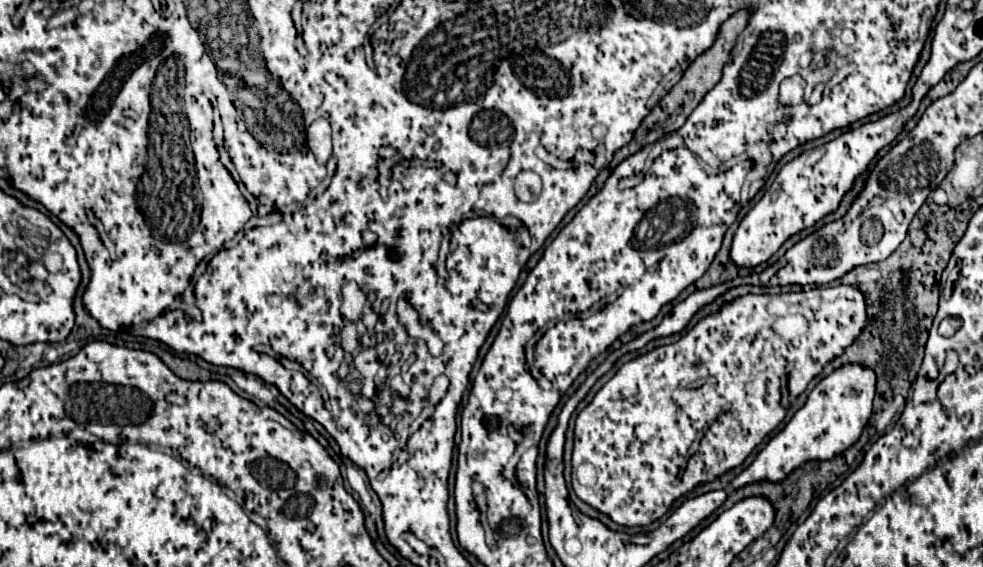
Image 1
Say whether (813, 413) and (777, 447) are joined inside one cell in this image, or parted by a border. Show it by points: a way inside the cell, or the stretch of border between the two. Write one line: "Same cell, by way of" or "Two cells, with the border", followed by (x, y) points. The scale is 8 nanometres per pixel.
Same cell, by way of (778, 444)

